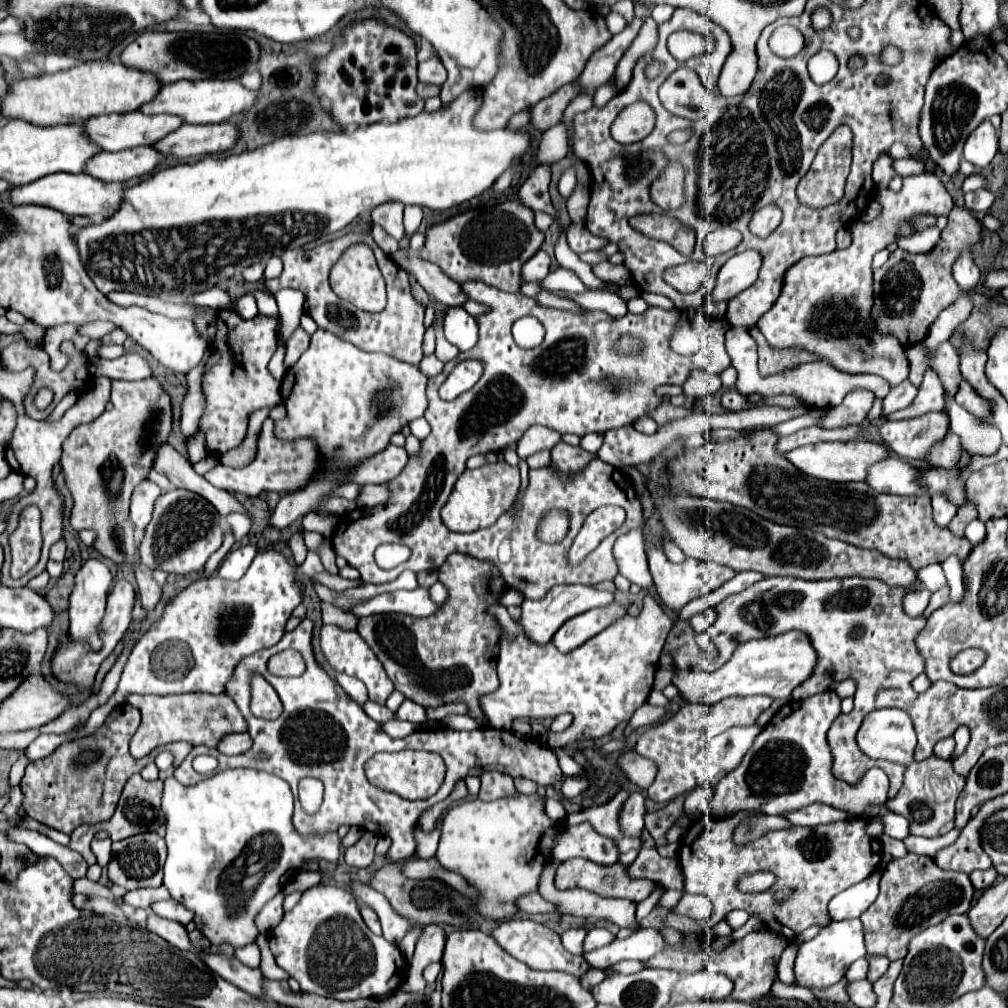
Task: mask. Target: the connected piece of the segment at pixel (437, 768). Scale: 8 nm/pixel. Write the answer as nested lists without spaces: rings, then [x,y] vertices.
[[[398,751],[398,753],[376,753],[366,763],[366,777],[368,781],[384,791],[396,793],[404,799],[424,799],[436,793],[444,779],[444,761],[438,753],[430,751]]]

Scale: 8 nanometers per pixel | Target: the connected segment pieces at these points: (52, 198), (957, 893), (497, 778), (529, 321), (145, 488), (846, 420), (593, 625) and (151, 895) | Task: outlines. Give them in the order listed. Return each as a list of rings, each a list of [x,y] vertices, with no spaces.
[[[52,173],[28,185],[14,187],[10,193],[10,203],[12,205],[42,205],[42,207],[56,209],[64,215],[72,215],[69,216],[71,226],[80,230],[86,225],[102,223],[104,217],[114,213],[116,205],[120,205],[122,191],[124,191],[122,187],[110,189],[106,183],[96,181],[94,177],[88,177],[84,173]]]
[[[908,853],[902,859],[894,859],[884,871],[880,881],[880,893],[876,901],[862,913],[864,939],[870,955],[884,955],[890,961],[904,959],[908,941],[930,925],[940,923],[952,913],[966,913],[972,905],[974,887],[966,873],[944,871],[932,857]]]
[[[484,771],[482,773],[482,787],[478,793],[478,797],[482,801],[494,801],[494,799],[500,799],[500,797],[506,797],[512,793],[516,793],[516,789],[514,789],[510,775],[500,773],[500,771]]]
[[[520,317],[514,323],[512,333],[514,333],[514,341],[522,349],[534,349],[544,339],[544,327],[536,317]]]
[[[150,479],[140,481],[140,485],[134,489],[132,505],[130,505],[130,519],[136,525],[136,529],[142,531],[144,525],[148,525],[148,521],[152,517],[152,505],[160,493],[162,493],[160,487],[156,483],[152,483]]]
[[[864,389],[848,393],[848,397],[842,401],[842,405],[828,411],[828,415],[820,421],[820,427],[836,429],[836,427],[850,427],[860,425],[872,407],[874,393],[868,393]]]
[[[608,605],[604,609],[590,609],[588,613],[580,613],[572,619],[568,619],[552,637],[552,643],[560,653],[570,653],[582,643],[586,643],[590,637],[600,633],[608,623],[616,621],[616,617],[622,617],[626,609],[622,605]]]
[[[158,887],[158,889],[134,889],[134,891],[126,891],[122,893],[122,901],[132,905],[132,907],[142,907],[142,909],[150,909],[152,903],[156,901],[162,901],[162,899],[170,899],[170,893],[168,889]]]

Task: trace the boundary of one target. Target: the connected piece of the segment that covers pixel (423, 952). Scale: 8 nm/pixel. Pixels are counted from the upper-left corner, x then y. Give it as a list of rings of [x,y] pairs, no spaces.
[[[426,925],[420,933],[414,957],[408,963],[408,971],[406,971],[406,979],[400,985],[402,991],[416,991],[416,993],[424,993],[426,989],[426,981],[422,978],[422,971],[426,965],[440,961],[442,951],[444,951],[444,929],[440,925]]]

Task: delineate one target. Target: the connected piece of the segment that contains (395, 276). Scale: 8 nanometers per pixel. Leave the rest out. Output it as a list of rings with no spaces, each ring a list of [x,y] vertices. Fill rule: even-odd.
[[[348,233],[336,241],[328,241],[320,247],[314,249],[296,249],[296,251],[288,251],[282,255],[284,261],[284,271],[280,277],[276,279],[266,279],[264,281],[264,289],[268,293],[276,293],[278,289],[290,287],[290,289],[298,289],[304,293],[306,301],[304,301],[304,311],[318,323],[318,327],[328,329],[330,333],[334,333],[336,337],[354,343],[356,347],[364,349],[364,351],[378,351],[378,353],[386,353],[398,361],[410,363],[410,365],[420,365],[422,361],[422,337],[424,337],[424,307],[418,305],[410,293],[410,283],[408,283],[408,273],[402,271],[390,255],[386,255],[376,241],[372,239],[372,235],[358,235],[358,233]],[[356,243],[364,243],[368,245],[378,261],[380,271],[384,273],[386,279],[386,287],[388,287],[388,305],[382,313],[364,313],[360,309],[356,309],[354,305],[350,305],[348,301],[342,301],[328,283],[328,275],[330,275],[330,263],[336,263],[340,259],[340,255]]]

